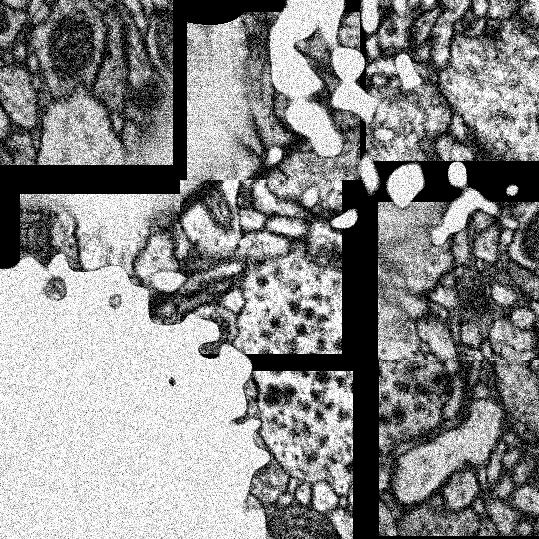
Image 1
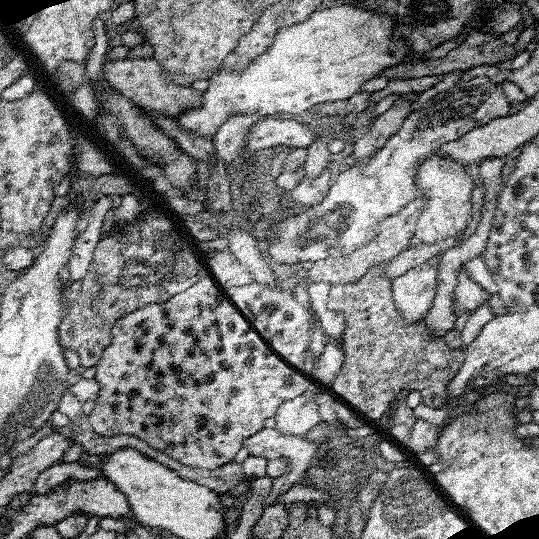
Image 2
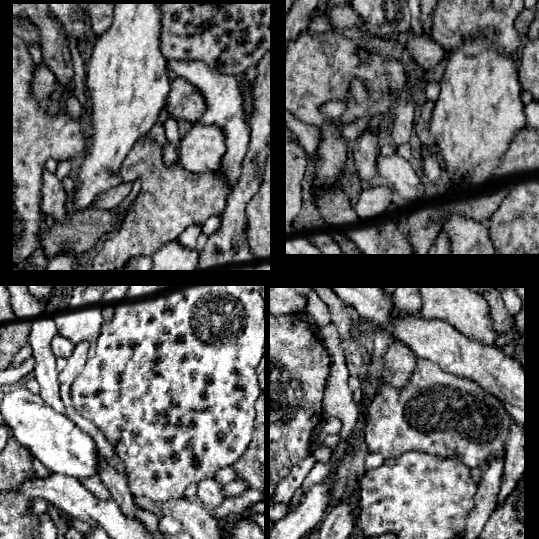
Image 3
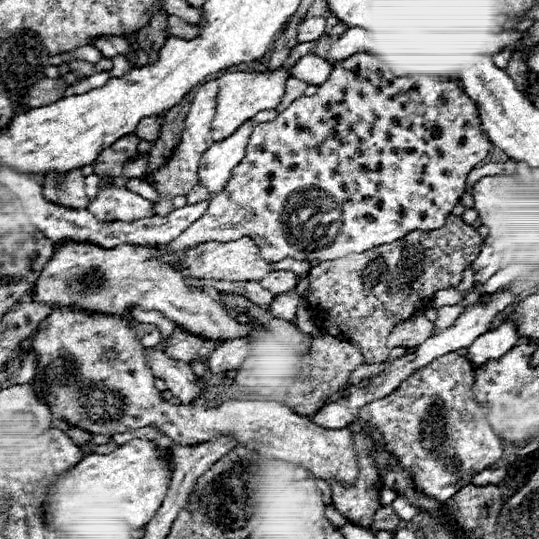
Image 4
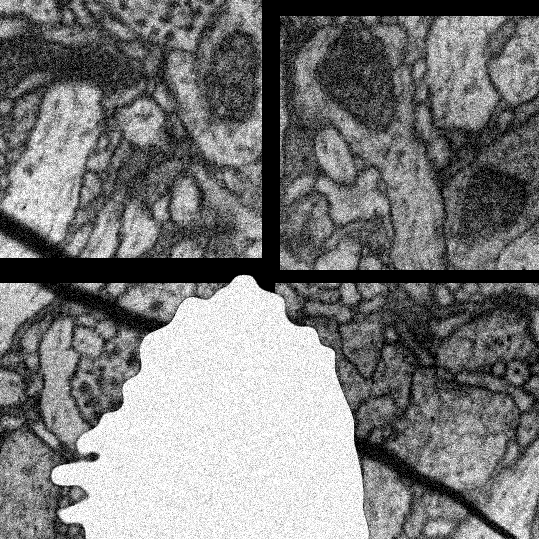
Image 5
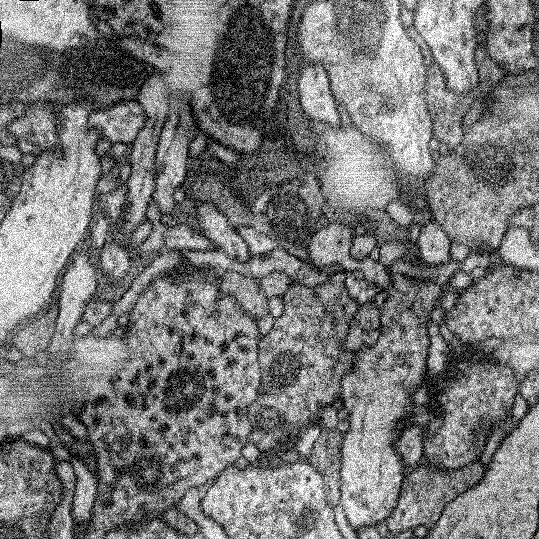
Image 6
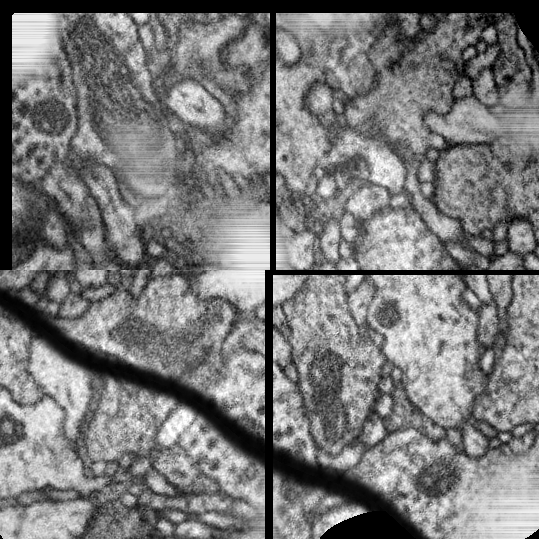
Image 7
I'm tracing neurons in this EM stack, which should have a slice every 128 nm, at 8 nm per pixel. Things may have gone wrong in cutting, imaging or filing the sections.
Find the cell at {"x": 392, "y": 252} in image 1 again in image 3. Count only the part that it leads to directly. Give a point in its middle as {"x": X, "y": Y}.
{"x": 169, "y": 200}

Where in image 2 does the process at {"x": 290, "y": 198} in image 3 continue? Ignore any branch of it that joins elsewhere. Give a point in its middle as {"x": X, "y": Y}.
{"x": 395, "y": 232}

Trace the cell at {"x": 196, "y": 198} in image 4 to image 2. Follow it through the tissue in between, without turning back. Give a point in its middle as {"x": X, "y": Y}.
{"x": 328, "y": 366}

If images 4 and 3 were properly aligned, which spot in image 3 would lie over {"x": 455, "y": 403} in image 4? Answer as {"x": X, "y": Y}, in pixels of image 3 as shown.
{"x": 415, "y": 435}

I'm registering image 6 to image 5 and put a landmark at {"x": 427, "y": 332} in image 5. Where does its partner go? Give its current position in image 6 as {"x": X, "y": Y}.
{"x": 433, "y": 303}

